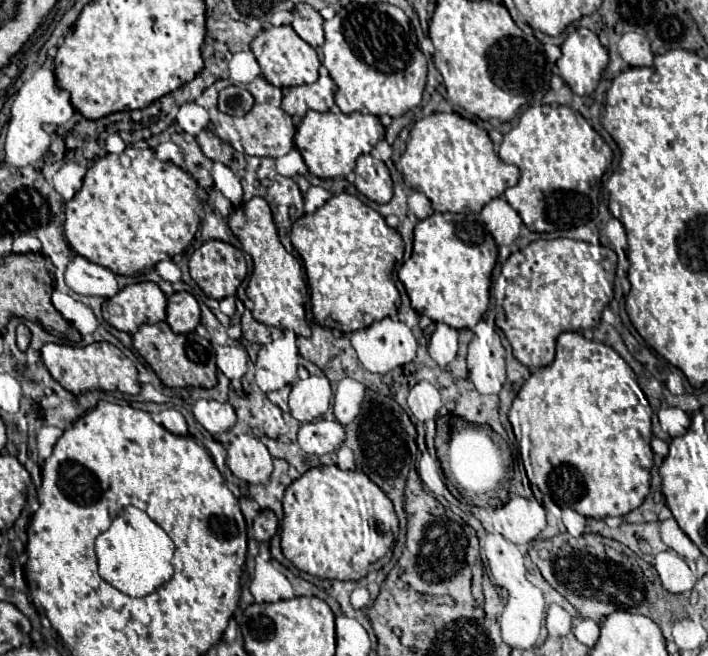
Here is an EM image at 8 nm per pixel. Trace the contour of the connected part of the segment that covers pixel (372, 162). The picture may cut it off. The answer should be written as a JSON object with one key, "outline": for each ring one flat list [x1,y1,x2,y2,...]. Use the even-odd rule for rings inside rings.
{"outline":[[365,154,356,161,356,189,366,195,370,201,388,203,392,199,392,179,388,167,372,155]]}

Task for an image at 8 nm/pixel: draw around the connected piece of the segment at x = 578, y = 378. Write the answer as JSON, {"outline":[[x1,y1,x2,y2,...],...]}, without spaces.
{"outline":[[562,333,556,341,556,359,550,365,532,373,532,377,518,391,508,415,530,483,538,485,538,489,544,495,548,495,558,507,570,507,570,509,578,511,580,515,592,517,592,519,604,519,604,517,610,517,610,515,626,515,632,509,640,507,642,501,646,499,648,491,650,491,650,467,652,467,652,457,654,457,654,453,650,449,652,409,650,409,646,397,642,397,644,401,640,399,640,393,642,393,642,389,636,383,634,371,628,367,628,363,612,347,598,343,598,341,588,341,580,333]]}

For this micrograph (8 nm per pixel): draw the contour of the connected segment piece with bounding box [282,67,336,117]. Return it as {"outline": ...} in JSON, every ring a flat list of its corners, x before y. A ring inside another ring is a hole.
{"outline":[[320,67,320,77,312,85,300,85,300,87,288,87,284,91,282,109,288,115,304,117,308,109,312,111,330,111,334,107,334,95,336,85,328,71]]}

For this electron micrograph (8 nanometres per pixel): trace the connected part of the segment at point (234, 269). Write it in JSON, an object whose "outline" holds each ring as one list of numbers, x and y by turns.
{"outline":[[206,241,190,257,190,275,206,297,220,301,236,295,246,277,246,259,224,241]]}

